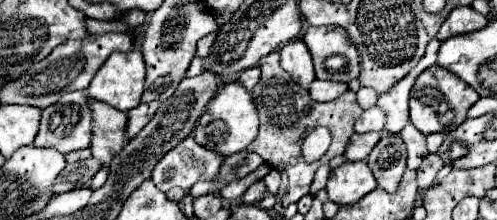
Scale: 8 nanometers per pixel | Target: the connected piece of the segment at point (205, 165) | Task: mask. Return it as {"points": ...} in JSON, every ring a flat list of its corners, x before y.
{"points":[[191,136,173,148,153,170,153,182,161,192,179,186,189,194,195,182,219,180,223,156,199,146]]}

